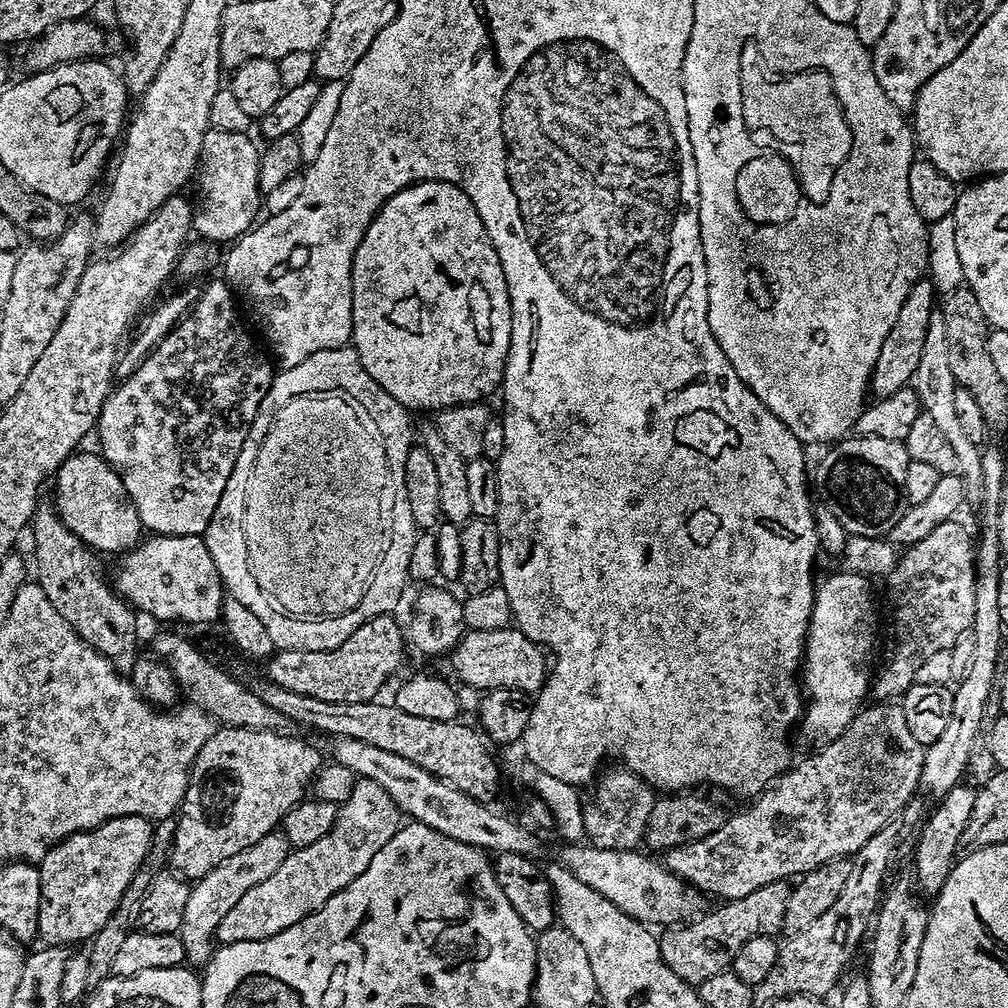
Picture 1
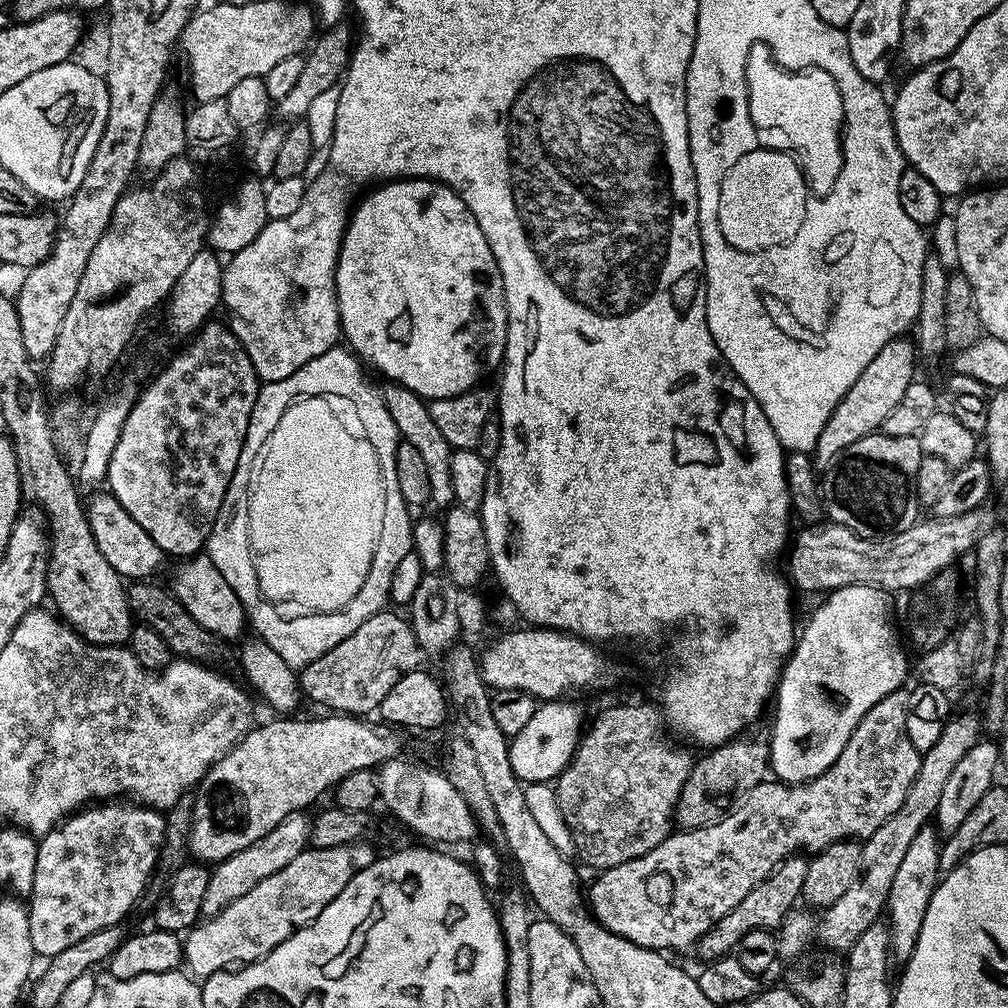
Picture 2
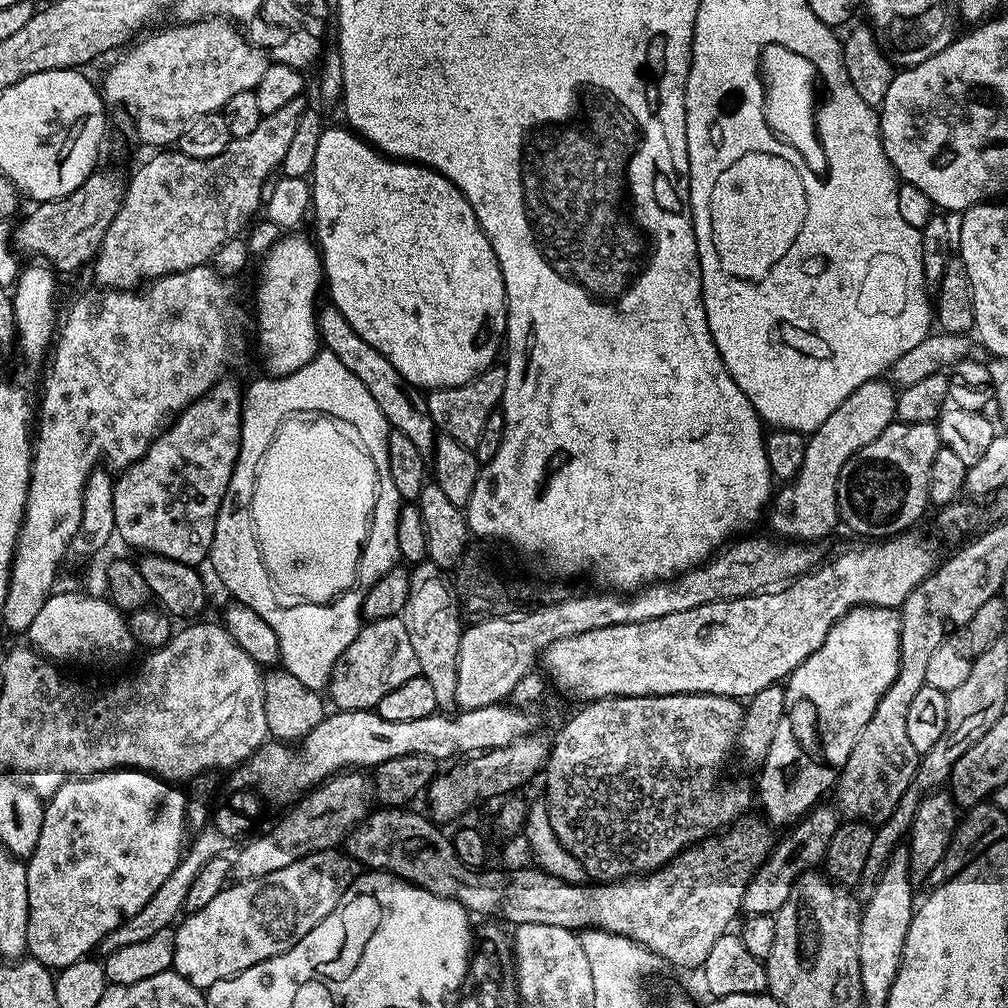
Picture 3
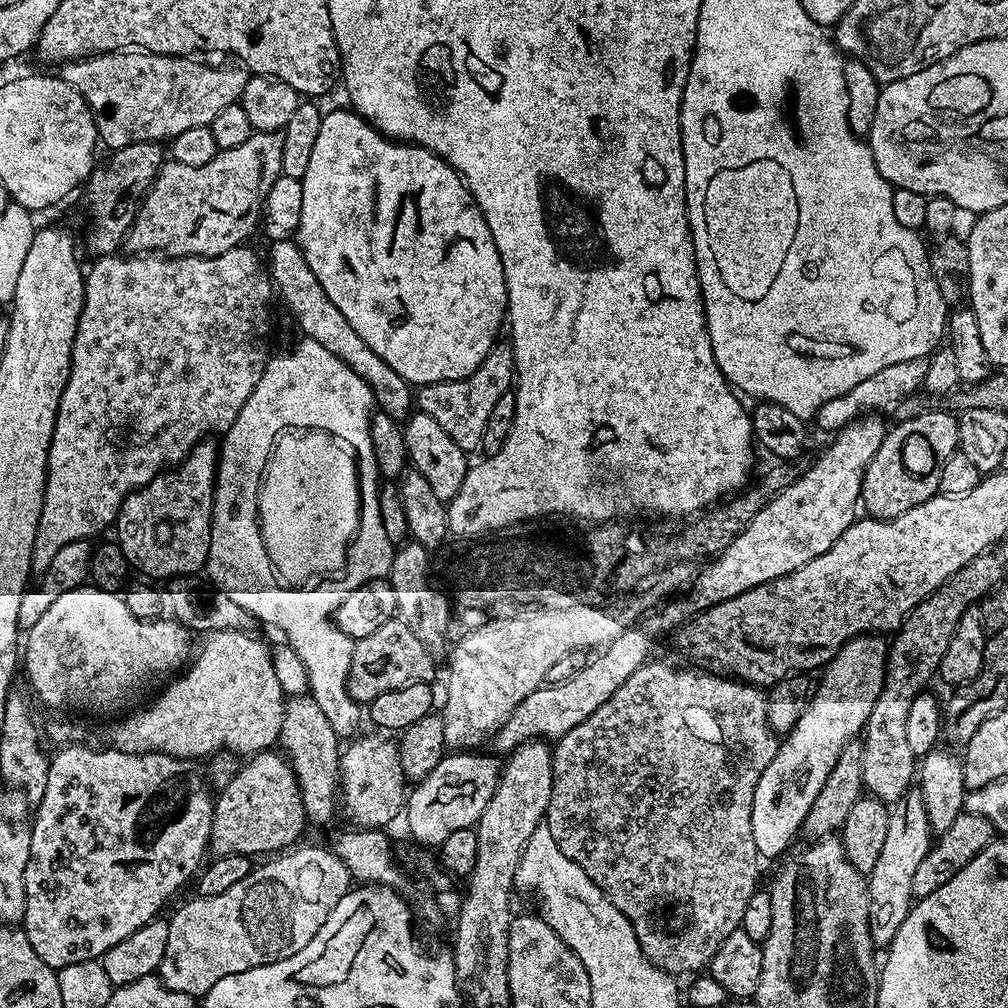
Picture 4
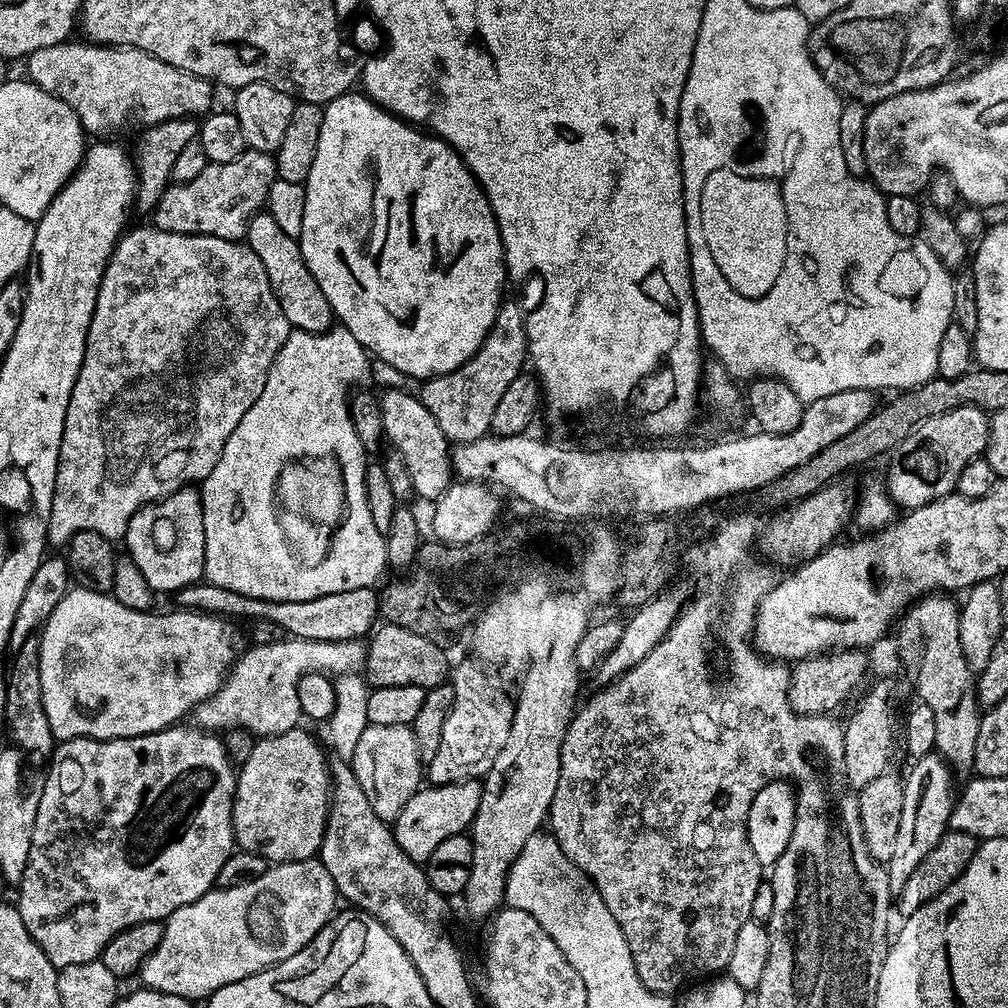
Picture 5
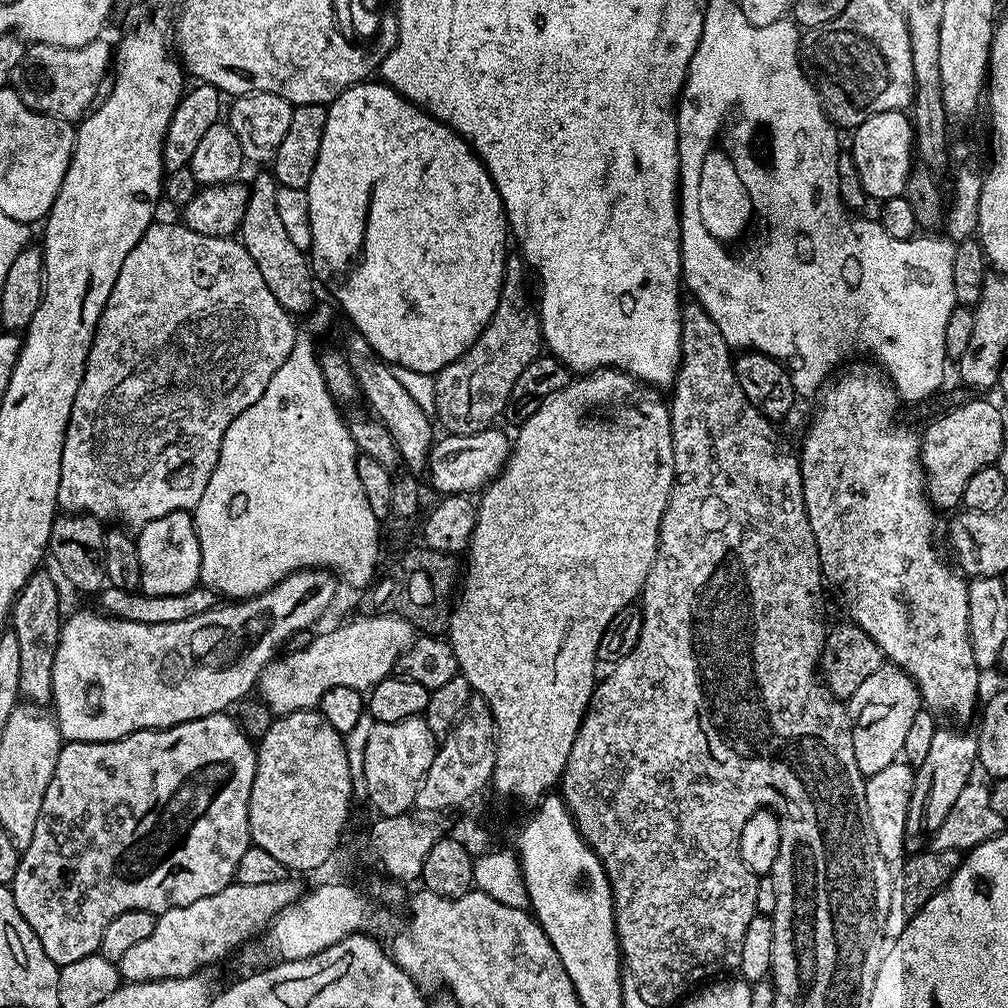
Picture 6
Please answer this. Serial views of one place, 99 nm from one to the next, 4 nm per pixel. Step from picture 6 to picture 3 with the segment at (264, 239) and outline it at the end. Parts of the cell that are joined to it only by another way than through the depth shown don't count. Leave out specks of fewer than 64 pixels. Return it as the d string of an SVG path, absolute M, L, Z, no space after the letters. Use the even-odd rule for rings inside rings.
M331 302L325 304L325 308L323 305L316 314L321 345L332 352L334 358L338 358L338 362L342 362L342 366L346 366L346 370L350 370L350 374L354 374L358 382L366 386L366 390L370 390L370 398L378 402L378 410L382 410L389 425L395 431L406 434L406 438L410 438L410 442L418 446L418 450L425 458L431 457L432 449L436 446L438 429L428 413L427 395L415 384L402 378L402 374L398 374L398 370L394 370L394 366L390 366L390 362L382 358L382 354L374 350L374 346L370 346L370 342L363 340L354 330L354 326L346 322L342 310L338 310Z

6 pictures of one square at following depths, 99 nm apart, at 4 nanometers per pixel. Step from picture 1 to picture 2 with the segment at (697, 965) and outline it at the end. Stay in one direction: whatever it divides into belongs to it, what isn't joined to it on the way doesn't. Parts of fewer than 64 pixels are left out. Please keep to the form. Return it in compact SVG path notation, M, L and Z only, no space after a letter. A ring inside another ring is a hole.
M804 854L792 856L780 863L765 880L758 882L758 886L754 886L754 890L750 890L750 894L746 894L746 898L742 898L742 902L738 902L738 906L726 914L726 918L719 920L697 942L695 951L700 952L701 961L711 962L729 955L738 946L738 942L750 934L750 930L779 929L781 922L794 911L802 897L802 882L806 882L808 861L809 857Z

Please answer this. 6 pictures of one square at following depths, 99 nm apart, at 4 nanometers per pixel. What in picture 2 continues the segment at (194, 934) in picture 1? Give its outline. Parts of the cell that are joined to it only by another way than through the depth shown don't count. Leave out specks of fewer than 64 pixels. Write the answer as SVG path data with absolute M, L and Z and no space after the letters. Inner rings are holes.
M307 811L290 813L286 818L282 818L282 822L278 822L278 826L274 826L274 830L270 830L270 834L246 846L246 850L238 850L238 854L219 861L210 871L210 886L206 886L206 894L202 897L201 917L216 916L222 910L226 910L230 902L254 890L254 886L258 886L262 878L278 874L282 866L290 866L290 862L294 862L298 854L305 852L312 838L313 821L308 815Z

